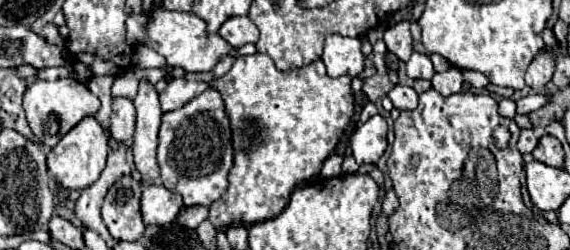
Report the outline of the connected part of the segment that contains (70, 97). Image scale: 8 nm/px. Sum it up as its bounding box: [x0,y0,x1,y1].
[22,77,100,147]

